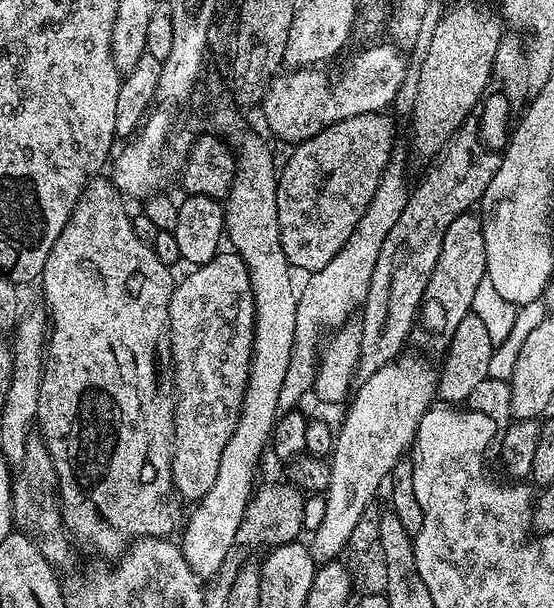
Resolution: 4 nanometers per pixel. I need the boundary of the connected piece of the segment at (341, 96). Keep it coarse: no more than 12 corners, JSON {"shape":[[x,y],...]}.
{"shape":[[400,47],[359,53],[334,84],[317,66],[274,75],[266,126],[296,146],[384,113],[405,84]]}

